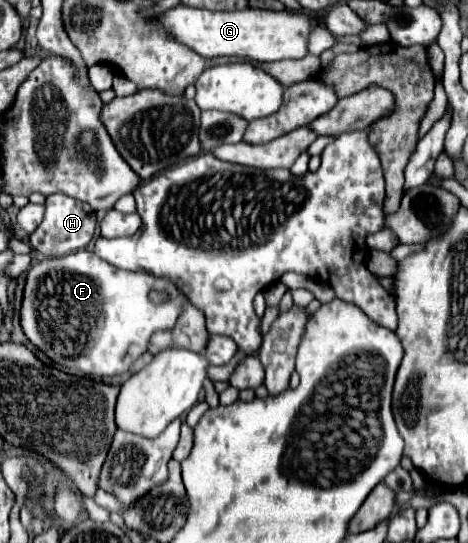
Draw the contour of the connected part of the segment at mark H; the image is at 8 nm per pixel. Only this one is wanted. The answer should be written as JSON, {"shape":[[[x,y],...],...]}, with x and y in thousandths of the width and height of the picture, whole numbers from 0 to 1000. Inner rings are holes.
{"shape":[[[122,355],[122,359],[100,363],[96,400],[92,400],[88,414],[66,429],[62,448],[92,473],[135,473],[135,470],[147,470],[147,466],[160,466],[160,462],[186,455],[203,433],[203,422],[207,422],[207,396],[186,374],[143,363],[135,355]]]}

